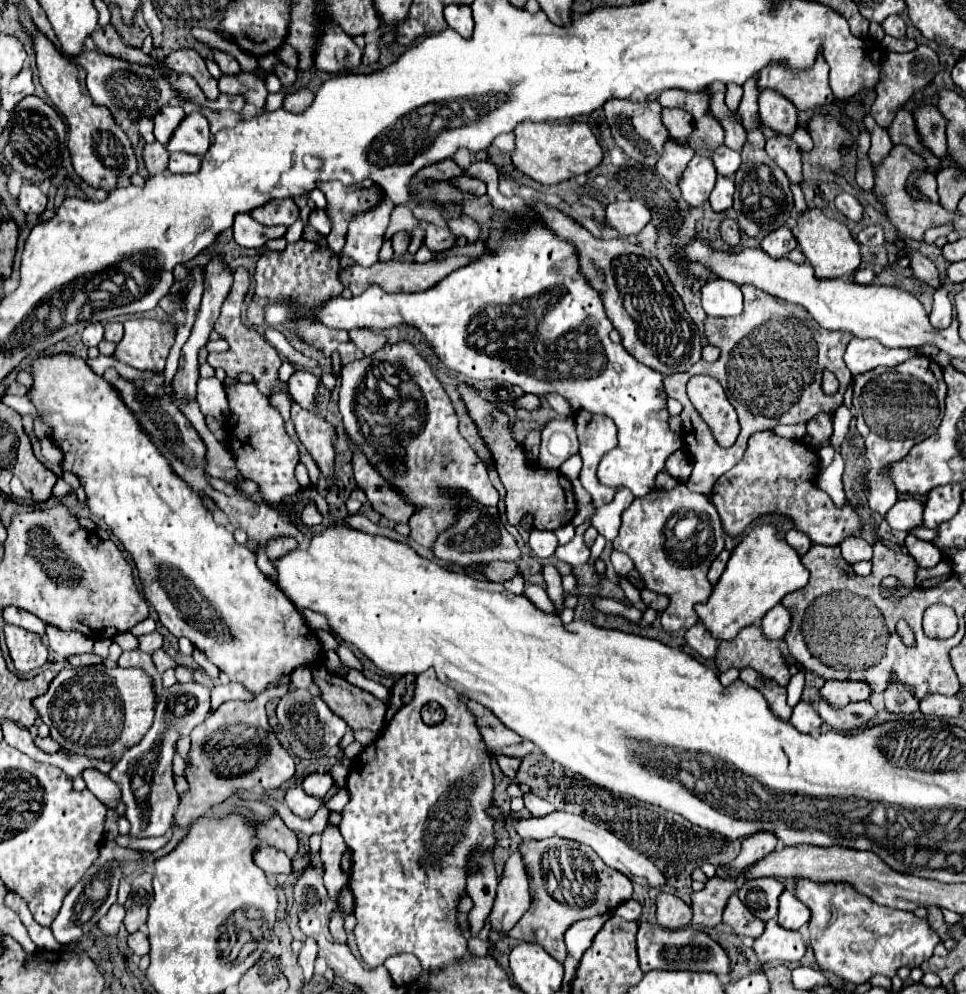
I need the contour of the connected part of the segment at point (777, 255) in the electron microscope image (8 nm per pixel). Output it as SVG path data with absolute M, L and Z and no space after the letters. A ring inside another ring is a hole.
M779 227L777 231L771 231L759 245L769 257L773 259L781 259L787 257L789 251L793 251L797 247L793 233L787 227Z

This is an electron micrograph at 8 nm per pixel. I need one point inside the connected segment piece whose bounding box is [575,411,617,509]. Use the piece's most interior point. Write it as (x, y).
(595, 432)

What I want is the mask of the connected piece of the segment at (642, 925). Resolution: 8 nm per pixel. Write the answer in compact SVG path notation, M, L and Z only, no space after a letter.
M629 899L621 903L621 917L625 921L637 923L637 951L639 951L639 965L647 973L651 969L685 969L685 971L711 971L717 975L729 973L729 957L721 949L719 943L715 943L709 935L685 927L685 929L665 929L659 925L651 925L647 921L639 921L641 917L641 905L635 899Z

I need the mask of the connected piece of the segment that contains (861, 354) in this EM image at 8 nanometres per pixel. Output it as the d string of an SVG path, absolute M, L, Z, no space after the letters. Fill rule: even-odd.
M851 339L845 351L845 363L852 377L863 375L875 367L895 367L915 355L919 349L889 349L877 339Z

